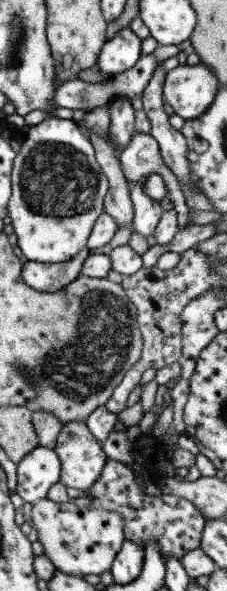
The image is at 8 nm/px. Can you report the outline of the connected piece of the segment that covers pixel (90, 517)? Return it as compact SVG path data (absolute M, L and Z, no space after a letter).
M48 496L32 505L31 525L38 533L38 541L43 545L44 554L53 562L57 571L67 575L97 575L111 572L119 552L126 542L126 522L119 511L110 511L99 506L75 506L72 500L55 502Z

